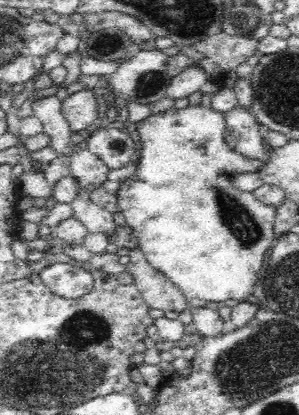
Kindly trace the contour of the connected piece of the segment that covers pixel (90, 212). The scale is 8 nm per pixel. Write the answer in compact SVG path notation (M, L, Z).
M80 183L80 193L70 204L73 215L87 227L90 233L101 233L110 239L110 235L116 233L118 224L109 211L92 203L89 193L90 190L86 185Z

